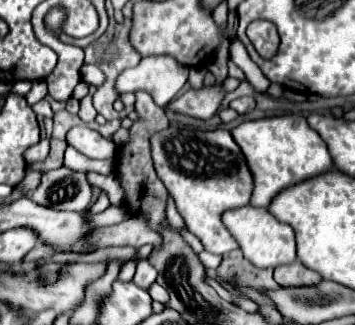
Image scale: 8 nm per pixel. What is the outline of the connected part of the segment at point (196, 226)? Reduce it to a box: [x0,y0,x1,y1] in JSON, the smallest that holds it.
[152,127,254,255]

